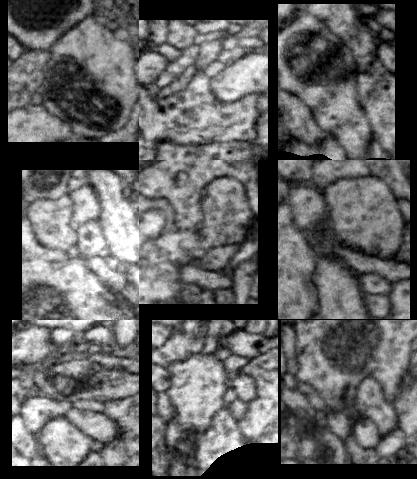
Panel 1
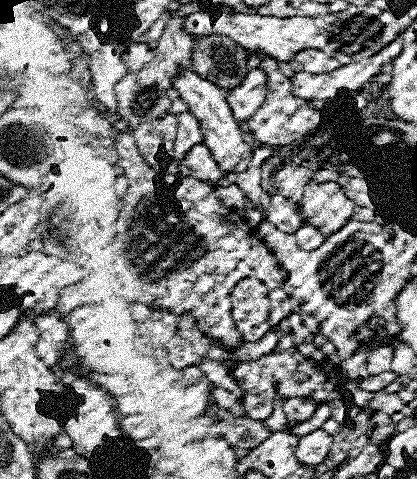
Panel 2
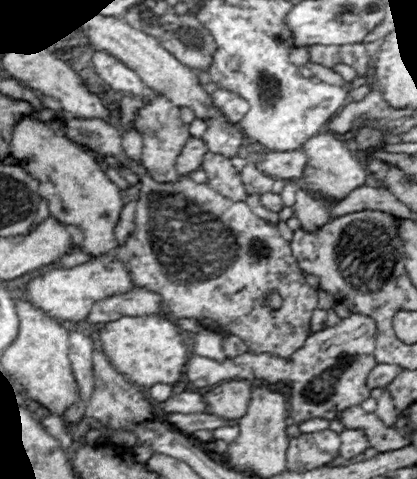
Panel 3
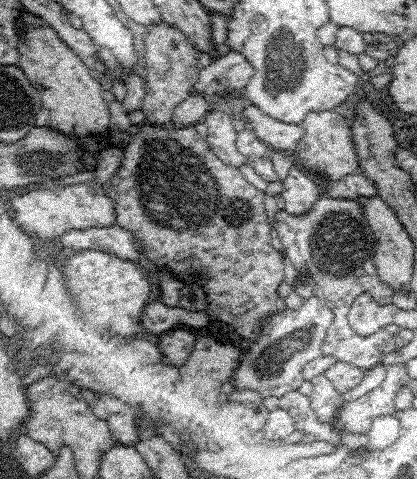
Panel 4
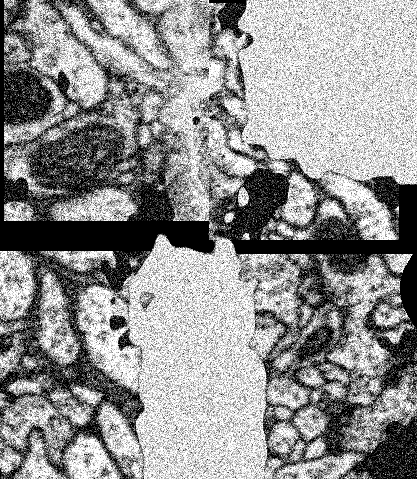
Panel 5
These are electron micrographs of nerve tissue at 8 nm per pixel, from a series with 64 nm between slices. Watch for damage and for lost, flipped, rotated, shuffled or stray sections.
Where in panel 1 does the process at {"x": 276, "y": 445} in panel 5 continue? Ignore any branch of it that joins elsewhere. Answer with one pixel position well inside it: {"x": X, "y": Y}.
{"x": 150, "y": 66}

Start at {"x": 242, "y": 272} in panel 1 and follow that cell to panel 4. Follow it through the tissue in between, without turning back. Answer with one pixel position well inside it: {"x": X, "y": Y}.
{"x": 238, "y": 397}

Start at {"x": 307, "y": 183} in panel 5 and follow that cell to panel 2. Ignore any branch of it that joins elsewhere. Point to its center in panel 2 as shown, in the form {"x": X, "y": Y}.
{"x": 281, "y": 213}

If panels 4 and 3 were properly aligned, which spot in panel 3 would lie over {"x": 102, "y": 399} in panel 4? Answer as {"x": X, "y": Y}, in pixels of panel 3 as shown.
{"x": 147, "y": 454}

